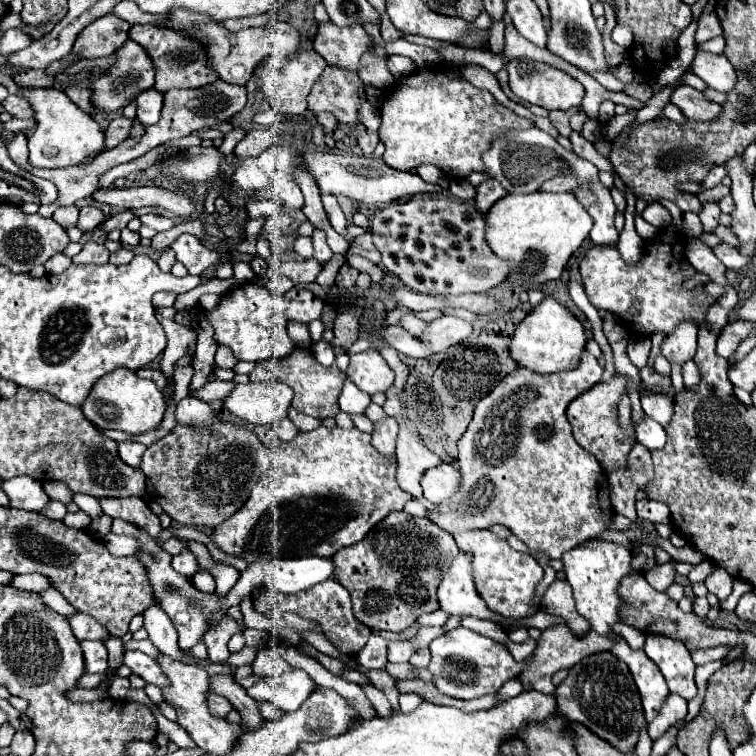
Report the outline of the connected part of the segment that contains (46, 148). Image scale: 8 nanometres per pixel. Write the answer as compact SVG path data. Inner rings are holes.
M34 87L22 93L34 109L34 119L36 119L36 131L28 137L28 149L30 153L30 163L34 167L70 167L78 165L88 157L96 157L104 151L104 133L98 127L98 123L84 113L80 107L76 107L66 93L58 89L44 89L44 87Z

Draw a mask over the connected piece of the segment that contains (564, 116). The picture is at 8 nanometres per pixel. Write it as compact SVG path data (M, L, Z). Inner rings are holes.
M552 111L550 115L548 115L548 119L550 119L550 123L558 129L558 133L560 135L564 135L564 137L570 137L570 133L572 133L572 129L570 129L570 111Z

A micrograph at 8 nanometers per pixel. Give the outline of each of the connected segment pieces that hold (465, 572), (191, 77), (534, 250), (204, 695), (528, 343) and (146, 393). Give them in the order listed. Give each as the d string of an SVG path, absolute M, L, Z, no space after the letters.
M460 551L460 555L452 561L452 567L448 573L444 573L444 579L438 587L438 603L440 609L446 615L458 615L468 617L474 615L478 619L492 619L494 613L488 611L486 603L478 595L472 571L470 571L470 555Z
M132 25L130 39L140 43L148 51L150 59L154 61L154 67L156 67L154 87L158 91L180 89L180 87L192 89L192 87L202 87L206 83L214 83L218 79L218 73L206 65L204 47L194 43L190 37L186 39L184 35L180 35L172 29L160 29L160 27L152 27L152 25Z
M528 193L506 195L486 213L486 243L510 263L508 283L516 289L538 287L562 275L570 255L582 245L592 229L592 217L572 193Z
M160 655L158 663L164 669L166 677L170 679L170 687L164 689L164 699L176 707L178 725L184 727L190 733L190 737L194 739L194 743L198 747L202 747L206 753L228 755L228 751L232 751L232 747L236 745L236 739L240 739L240 735L244 735L244 731L240 729L240 725L228 723L226 717L216 717L210 713L210 709L208 709L208 695L212 693L210 675L198 665L178 663L174 659L168 659L166 655Z
M546 297L532 313L528 313L520 325L514 331L514 337L510 341L510 355L516 359L518 367L526 367L536 373L556 373L556 371L568 371L574 369L580 361L580 355L586 347L588 335L584 325L568 313L566 307L562 307L552 297Z
M116 369L104 375L90 391L84 407L86 419L100 429L116 429L132 435L142 435L152 429L158 429L166 411L164 393L148 379L138 379L136 372L128 369Z

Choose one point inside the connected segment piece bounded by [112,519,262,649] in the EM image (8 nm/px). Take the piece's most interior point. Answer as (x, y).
(193, 613)

